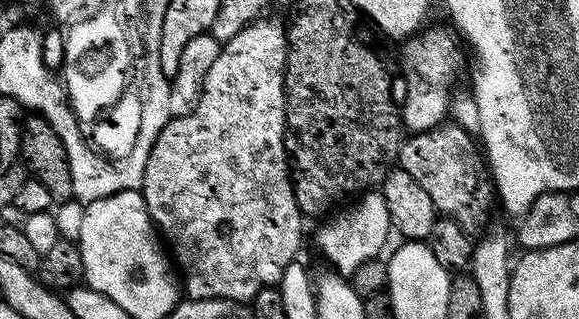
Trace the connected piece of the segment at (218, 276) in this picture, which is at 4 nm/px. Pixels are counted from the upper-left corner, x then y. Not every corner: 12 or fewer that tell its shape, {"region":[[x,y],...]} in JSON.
{"region":[[288,27],[221,44],[142,199],[190,299],[297,258]]}

